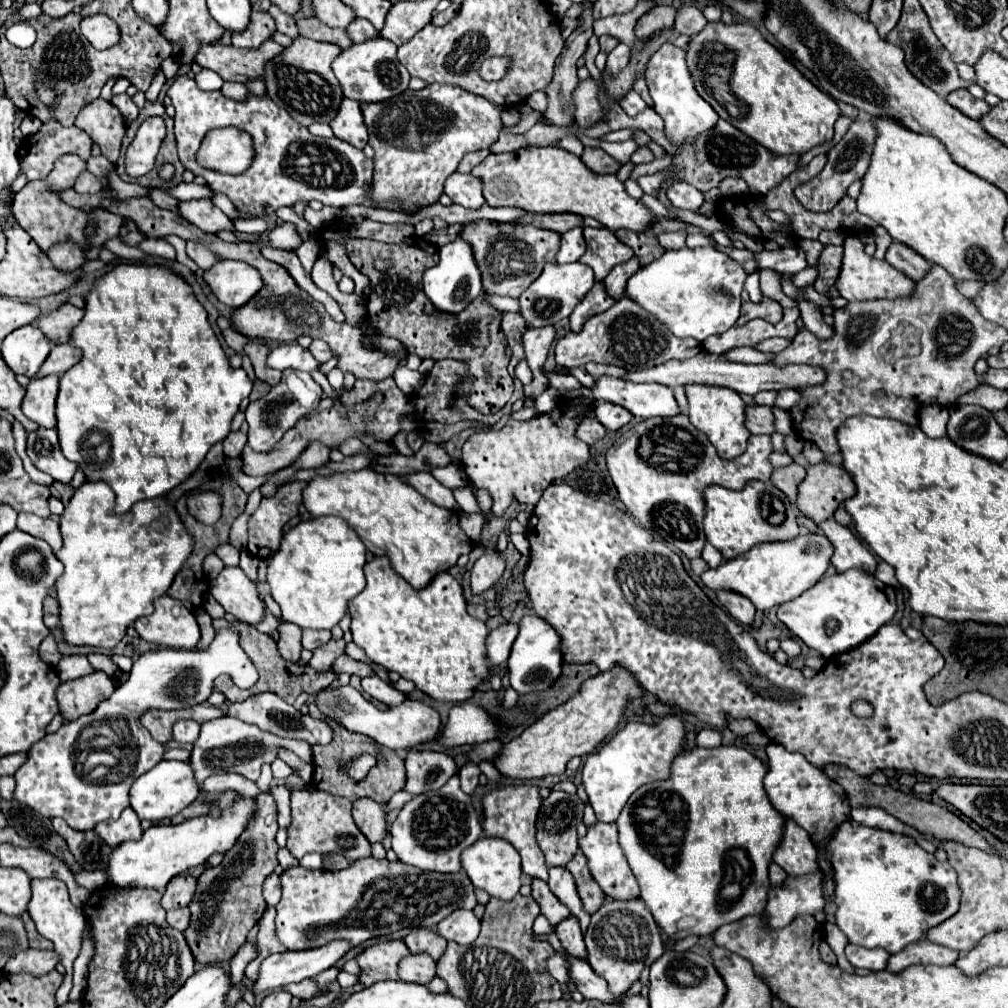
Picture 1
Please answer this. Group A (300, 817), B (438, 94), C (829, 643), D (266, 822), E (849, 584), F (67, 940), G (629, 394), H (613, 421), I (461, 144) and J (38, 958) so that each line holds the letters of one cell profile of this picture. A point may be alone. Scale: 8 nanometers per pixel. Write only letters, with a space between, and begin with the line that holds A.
A
B I
C E
D
F
G
H
J

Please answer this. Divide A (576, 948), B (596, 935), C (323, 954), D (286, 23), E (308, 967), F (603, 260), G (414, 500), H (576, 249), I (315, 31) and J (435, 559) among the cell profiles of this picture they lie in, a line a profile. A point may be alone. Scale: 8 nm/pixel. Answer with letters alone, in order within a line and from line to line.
A
B
C E
D
F
G J
H
I

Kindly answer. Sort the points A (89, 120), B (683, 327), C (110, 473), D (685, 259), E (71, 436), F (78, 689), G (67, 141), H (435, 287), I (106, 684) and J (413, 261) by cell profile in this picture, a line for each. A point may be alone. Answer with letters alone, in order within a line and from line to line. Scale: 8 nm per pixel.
A
B D
C E
F I
G
H
J

